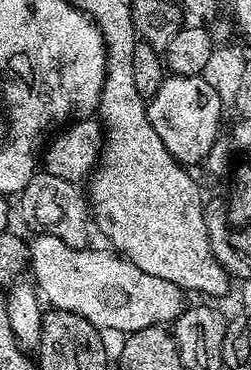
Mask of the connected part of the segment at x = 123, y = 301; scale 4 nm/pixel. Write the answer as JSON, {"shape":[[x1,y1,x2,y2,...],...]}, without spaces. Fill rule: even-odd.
{"shape":[[45,233,36,235,28,243,28,265,34,269,33,282,41,298,47,304,50,302,51,308,72,311,106,333,131,333,158,324,170,325,182,314,184,291,172,281,144,273,144,269,113,250,82,250,72,248,60,237]]}

